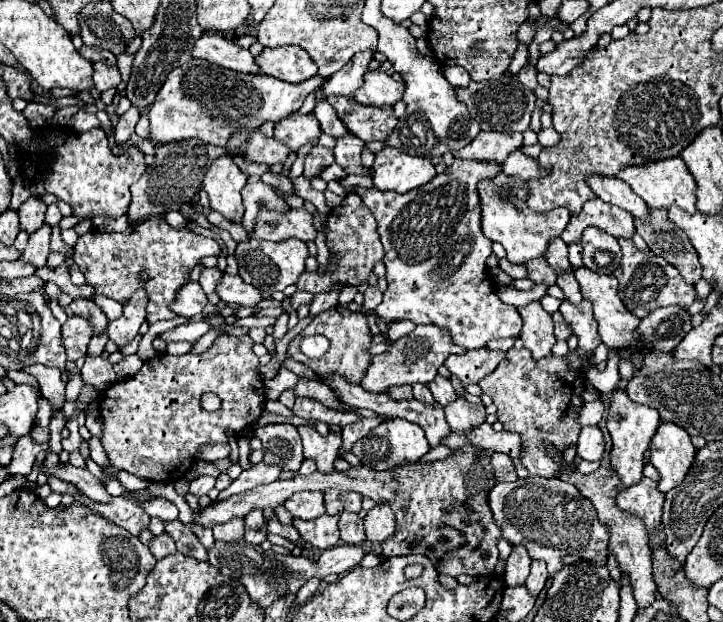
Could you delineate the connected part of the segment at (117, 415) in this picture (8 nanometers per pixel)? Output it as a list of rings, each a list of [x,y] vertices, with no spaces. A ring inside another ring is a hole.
[[[217,336],[217,340],[203,354],[171,356],[161,354],[143,362],[141,370],[127,380],[115,382],[99,398],[101,412],[101,444],[109,458],[109,466],[103,470],[105,476],[115,478],[117,472],[125,470],[149,482],[177,482],[185,476],[195,460],[195,452],[203,444],[227,442],[227,430],[241,434],[247,430],[263,412],[265,388],[257,374],[259,356],[253,352],[253,340],[249,336]],[[213,392],[221,398],[221,408],[217,412],[207,412],[201,408],[201,394]]]

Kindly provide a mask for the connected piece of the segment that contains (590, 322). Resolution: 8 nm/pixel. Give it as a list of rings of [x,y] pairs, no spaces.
[[[563,300],[559,310],[573,328],[573,334],[579,338],[579,348],[593,352],[601,338],[597,332],[597,320],[593,320],[593,306],[589,304],[589,300],[583,300],[577,306],[569,304],[569,300]]]

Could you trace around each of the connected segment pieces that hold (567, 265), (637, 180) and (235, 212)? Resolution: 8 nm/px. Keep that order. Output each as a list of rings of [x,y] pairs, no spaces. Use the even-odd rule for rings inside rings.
[[[557,238],[557,240],[551,240],[549,242],[549,248],[547,248],[547,254],[545,254],[545,258],[547,258],[547,262],[549,262],[549,266],[559,274],[559,272],[563,272],[563,270],[573,270],[571,268],[571,262],[567,260],[567,244],[561,240],[561,238]]]
[[[669,158],[661,160],[655,164],[645,164],[645,166],[629,166],[621,172],[617,172],[617,178],[627,182],[635,194],[639,194],[651,208],[669,208],[669,206],[679,206],[689,214],[695,214],[695,180],[689,174],[685,162],[681,158]]]
[[[221,156],[209,166],[203,186],[211,200],[211,210],[221,212],[225,218],[239,222],[243,204],[241,188],[247,184],[247,174],[243,174],[231,156]]]

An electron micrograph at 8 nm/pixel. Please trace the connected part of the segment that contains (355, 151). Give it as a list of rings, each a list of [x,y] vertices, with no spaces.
[[[353,134],[335,138],[335,148],[333,148],[335,160],[337,160],[337,164],[341,164],[345,168],[347,174],[371,176],[371,168],[363,168],[361,166],[361,148],[363,146],[365,144]]]

